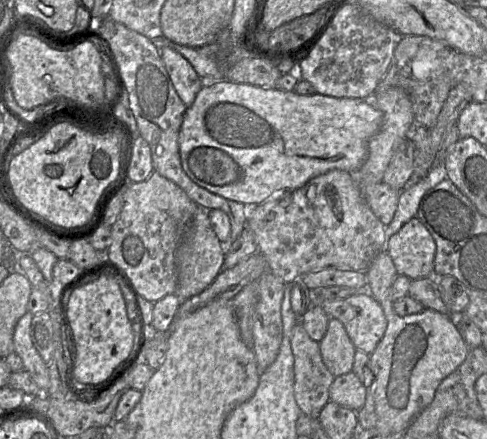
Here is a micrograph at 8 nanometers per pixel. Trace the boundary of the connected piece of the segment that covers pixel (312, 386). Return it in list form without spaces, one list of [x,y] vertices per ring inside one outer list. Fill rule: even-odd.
[[[299,321],[292,330],[294,356],[294,397],[301,412],[317,417],[330,401],[329,388],[334,376],[325,366],[319,342],[313,340]]]

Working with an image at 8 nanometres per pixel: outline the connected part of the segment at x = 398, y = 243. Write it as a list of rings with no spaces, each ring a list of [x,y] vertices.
[[[412,218],[392,235],[385,250],[398,275],[411,280],[434,276],[436,243],[419,218]]]

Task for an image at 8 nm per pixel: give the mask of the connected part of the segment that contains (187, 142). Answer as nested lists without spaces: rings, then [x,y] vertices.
[[[228,80],[204,81],[204,86],[196,95],[195,101],[190,107],[187,107],[180,128],[178,143],[181,165],[185,173],[197,185],[216,195],[242,203],[251,208],[271,198],[280,197],[287,192],[296,190],[304,186],[312,178],[334,169],[355,174],[365,162],[369,141],[379,131],[382,121],[383,113],[369,101],[369,98],[336,98],[317,93],[299,95],[294,91],[282,91],[275,88],[235,83]]]

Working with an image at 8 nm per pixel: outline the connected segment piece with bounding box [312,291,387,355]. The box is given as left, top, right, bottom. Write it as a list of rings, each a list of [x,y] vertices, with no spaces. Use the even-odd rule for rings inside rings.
[[[360,291],[339,300],[318,298],[313,292],[312,305],[321,306],[330,318],[338,319],[344,325],[355,348],[368,355],[374,352],[387,328],[387,319],[382,307],[368,291]]]

